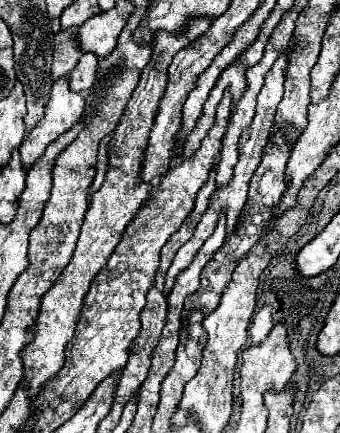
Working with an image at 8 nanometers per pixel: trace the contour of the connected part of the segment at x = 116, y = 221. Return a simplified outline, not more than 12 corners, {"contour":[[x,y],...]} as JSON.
{"contour":[[213,20],[155,32],[71,262],[23,348],[29,402],[65,362],[83,298],[147,200],[143,150],[173,56]]}

